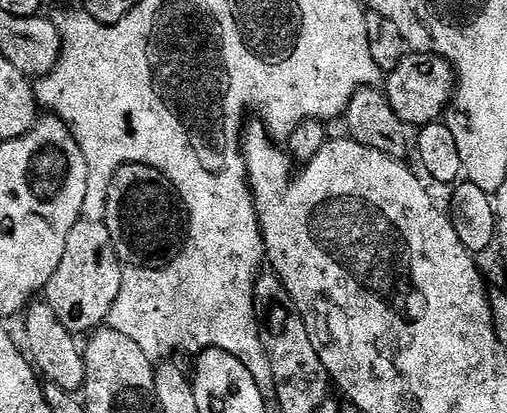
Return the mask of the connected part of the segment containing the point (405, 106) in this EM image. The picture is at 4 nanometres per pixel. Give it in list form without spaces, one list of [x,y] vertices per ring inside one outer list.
[[[409,51],[402,58],[402,62],[398,62],[398,66],[394,66],[394,70],[387,73],[386,84],[387,80],[386,95],[390,106],[406,126],[437,123],[445,115],[454,91],[452,65],[433,52]]]

